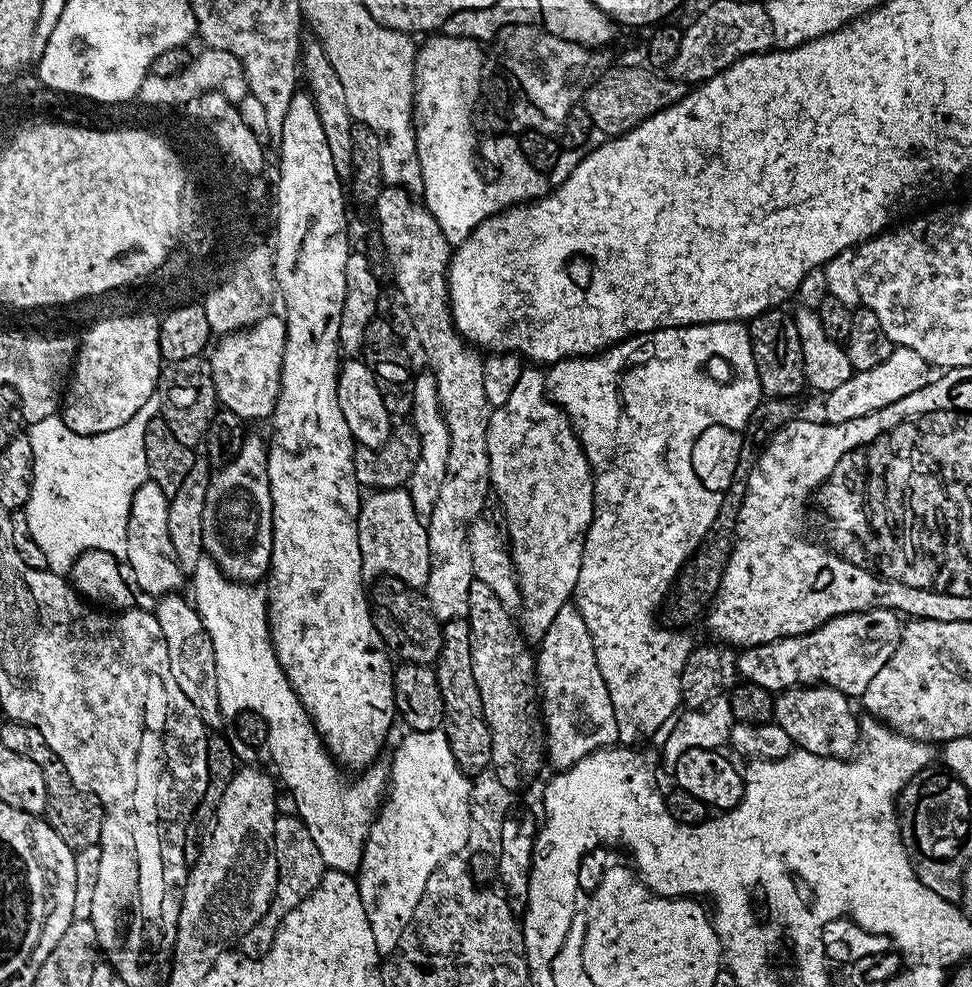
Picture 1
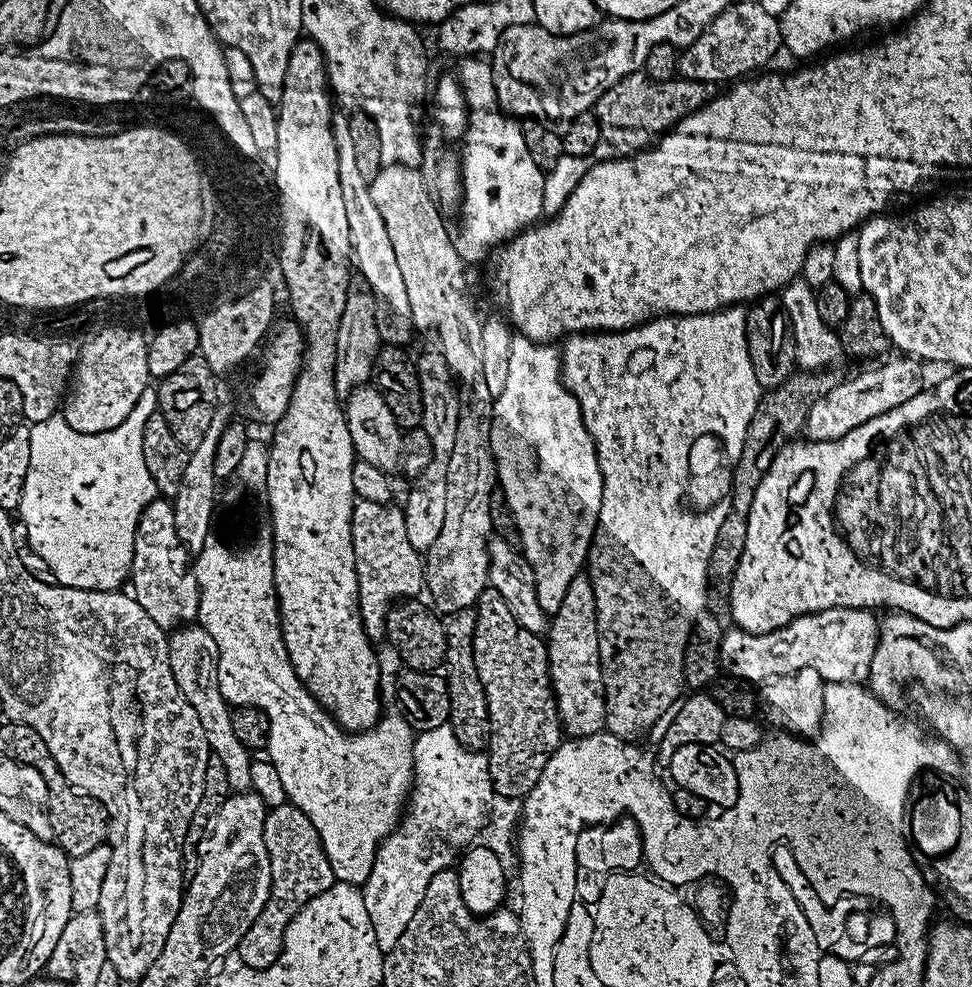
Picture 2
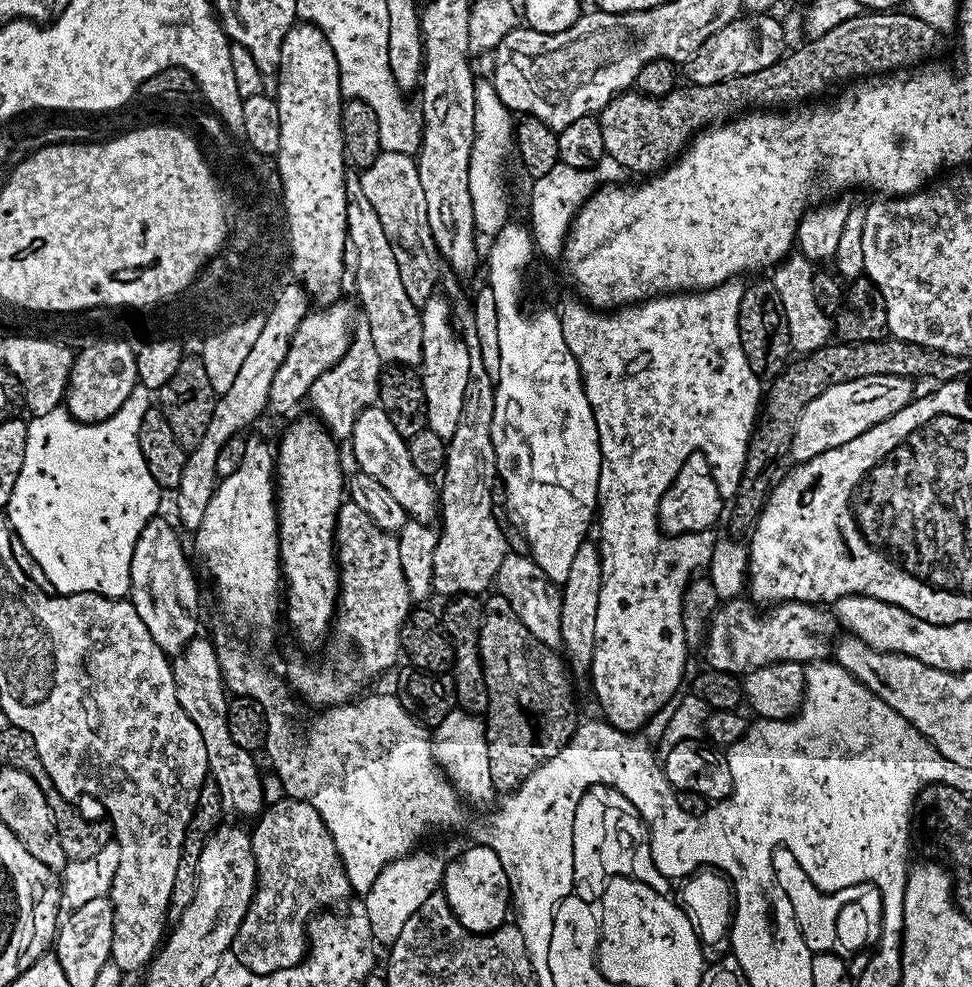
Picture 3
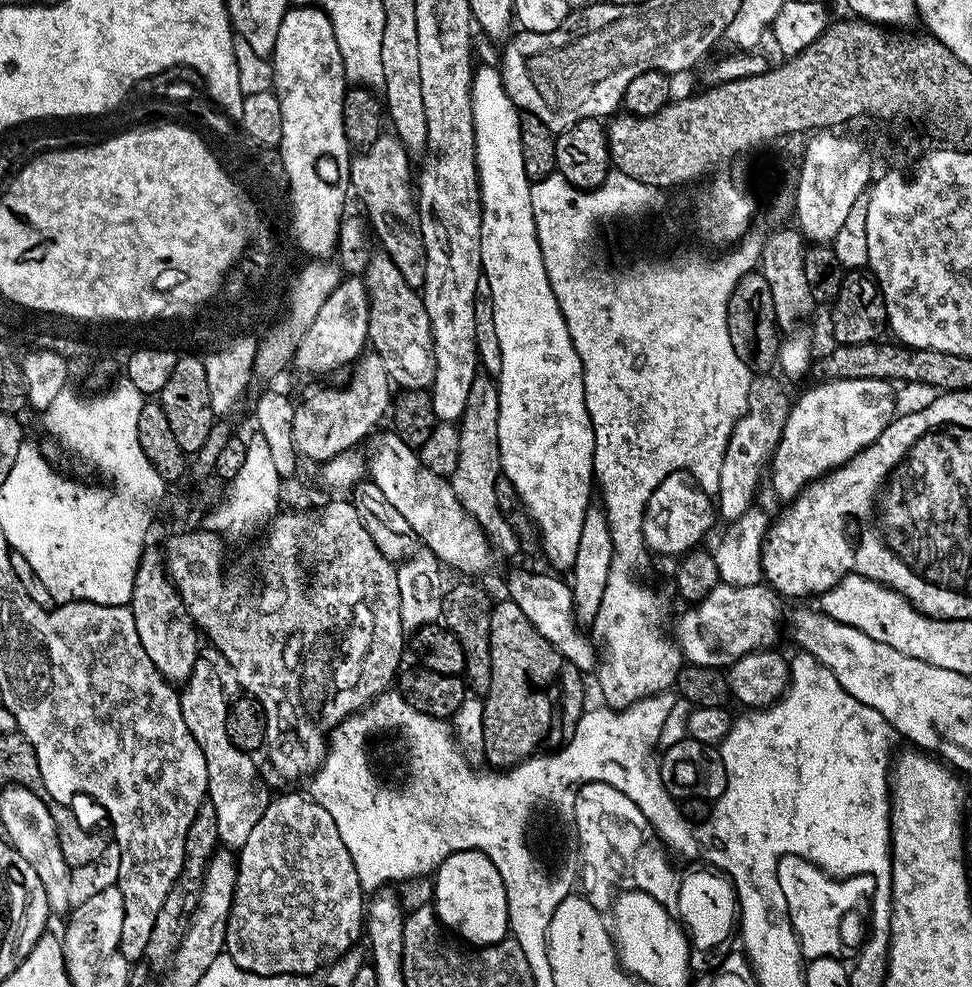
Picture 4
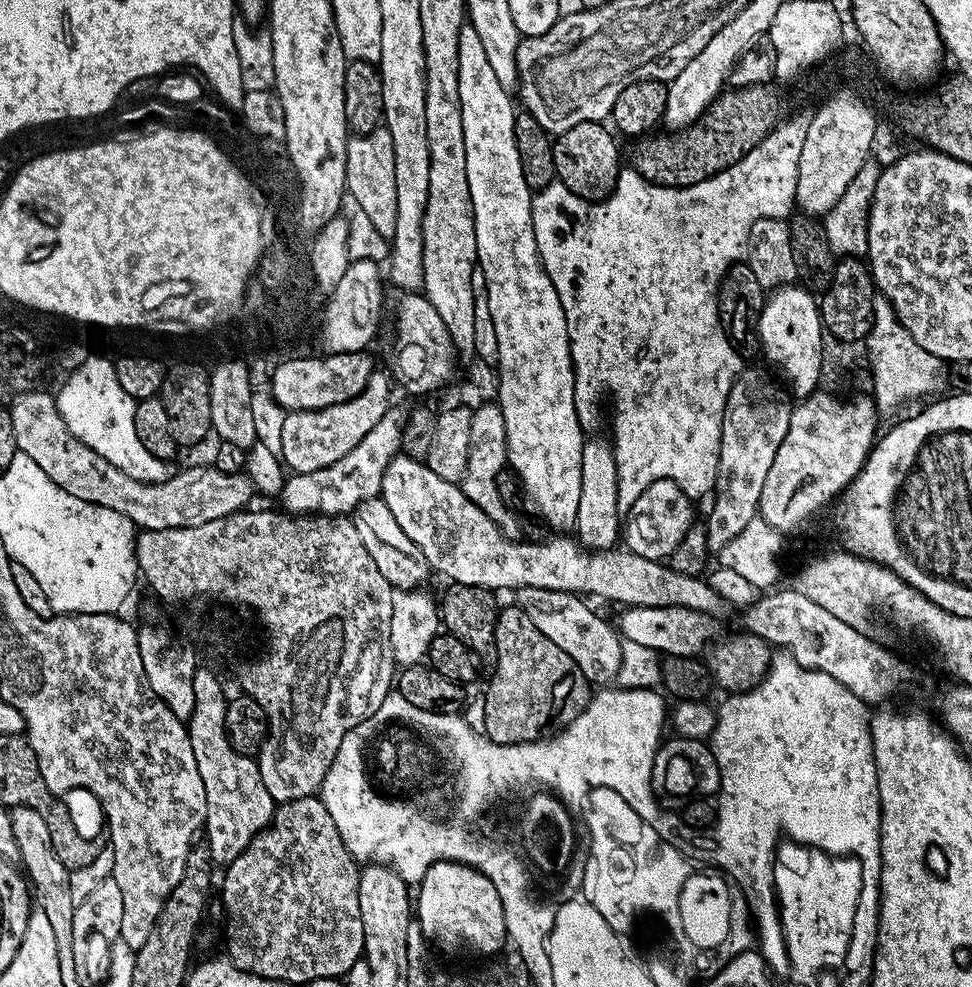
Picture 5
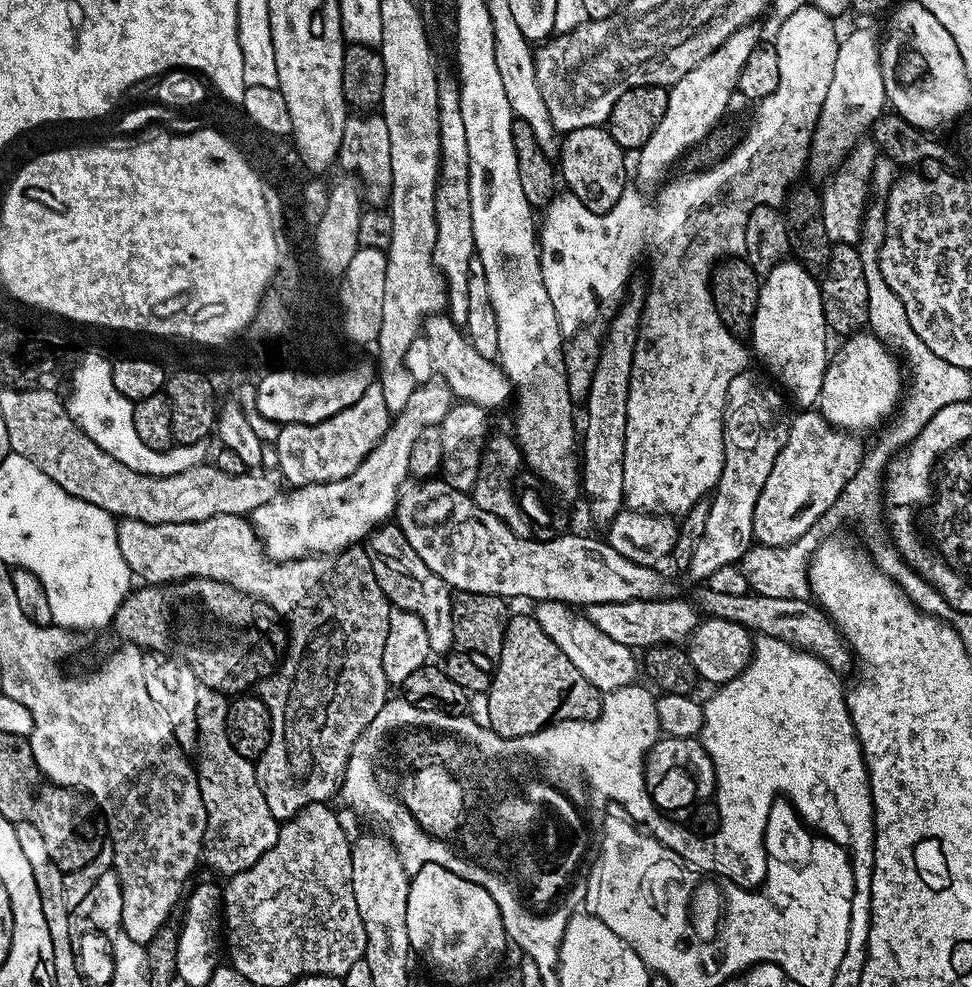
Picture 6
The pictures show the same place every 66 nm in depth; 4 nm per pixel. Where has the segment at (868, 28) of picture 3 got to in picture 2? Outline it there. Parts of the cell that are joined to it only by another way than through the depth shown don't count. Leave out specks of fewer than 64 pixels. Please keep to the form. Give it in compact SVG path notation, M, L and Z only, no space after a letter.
M643 71L632 72L614 82L614 86L602 93L595 102L600 138L620 154L641 151L663 136L669 128L675 127L681 118L708 103L717 92L717 85L704 84L701 80L652 80Z

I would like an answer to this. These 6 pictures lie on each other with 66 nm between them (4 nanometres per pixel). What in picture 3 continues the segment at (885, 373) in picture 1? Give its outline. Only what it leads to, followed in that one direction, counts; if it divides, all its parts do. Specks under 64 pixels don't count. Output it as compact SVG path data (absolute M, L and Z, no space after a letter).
M878 374L874 378L854 378L854 382L838 382L838 386L830 386L830 390L822 390L806 410L798 418L794 426L794 434L790 445L793 461L803 462L822 454L826 450L834 450L863 432L870 430L878 422L898 414L914 399L913 381L894 374Z

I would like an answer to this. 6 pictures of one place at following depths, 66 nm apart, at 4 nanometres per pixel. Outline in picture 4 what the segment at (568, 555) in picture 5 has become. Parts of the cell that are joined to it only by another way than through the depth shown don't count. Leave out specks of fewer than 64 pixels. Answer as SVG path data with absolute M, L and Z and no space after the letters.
M385 430L385 432L377 438L376 445L374 445L372 448L372 457L369 455L366 460L366 472L371 481L378 485L383 494L386 494L387 501L390 502L400 514L402 514L403 518L406 518L406 522L409 523L411 535L415 537L415 539L417 536L417 538L420 539L419 543L423 545L423 547L429 548L430 551L437 556L441 565L448 567L449 564L450 567L458 568L462 572L484 572L488 567L491 566L492 556L494 557L494 549L492 545L488 543L487 536L484 535L484 531L480 529L475 518L473 518L473 516L471 516L468 511L458 502L458 498L454 494L451 483L449 483L445 477L434 474L434 470L426 470L426 466L422 461L420 461L417 449L406 446L406 442L402 442L402 438L398 438L395 432L391 430Z

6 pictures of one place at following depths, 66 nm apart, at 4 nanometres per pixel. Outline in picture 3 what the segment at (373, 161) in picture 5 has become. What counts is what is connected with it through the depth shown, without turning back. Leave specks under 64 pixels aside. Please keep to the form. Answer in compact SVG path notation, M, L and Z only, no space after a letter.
M381 151L368 168L360 172L362 190L374 205L378 219L398 262L399 277L407 297L422 306L437 291L440 284L442 257L430 230L430 218L426 212L426 193L422 190L422 178L417 161L406 154Z

